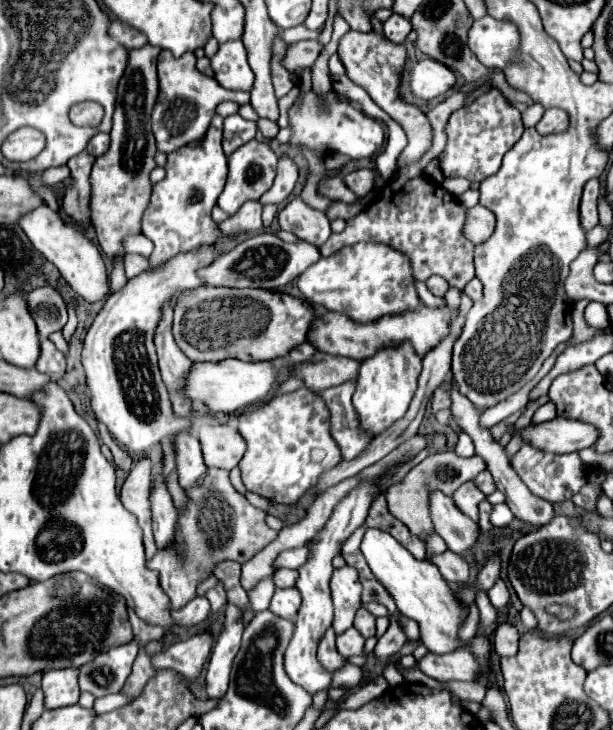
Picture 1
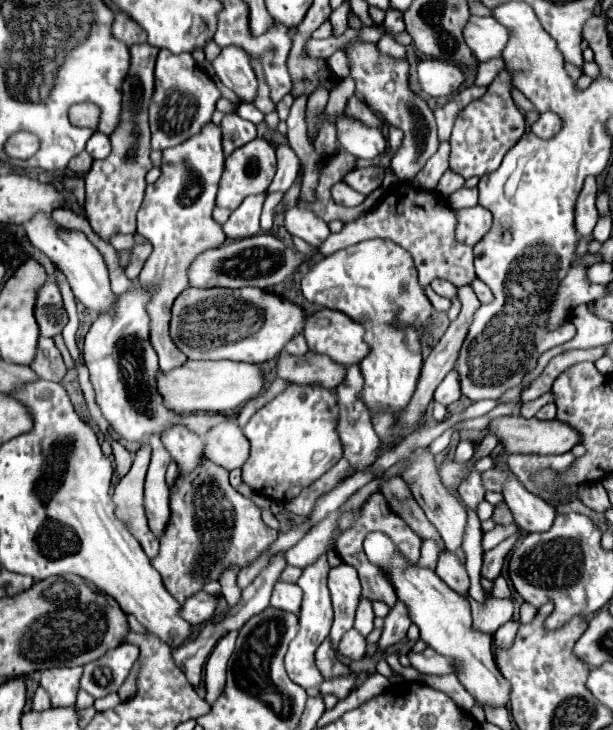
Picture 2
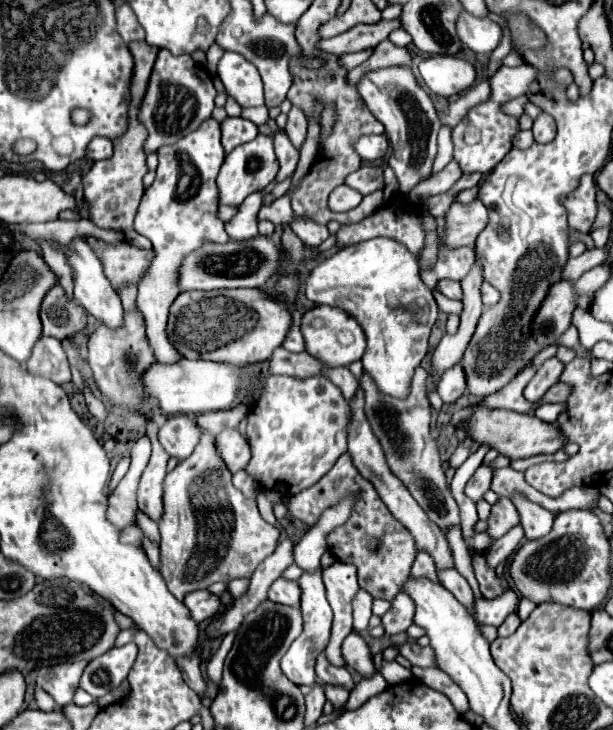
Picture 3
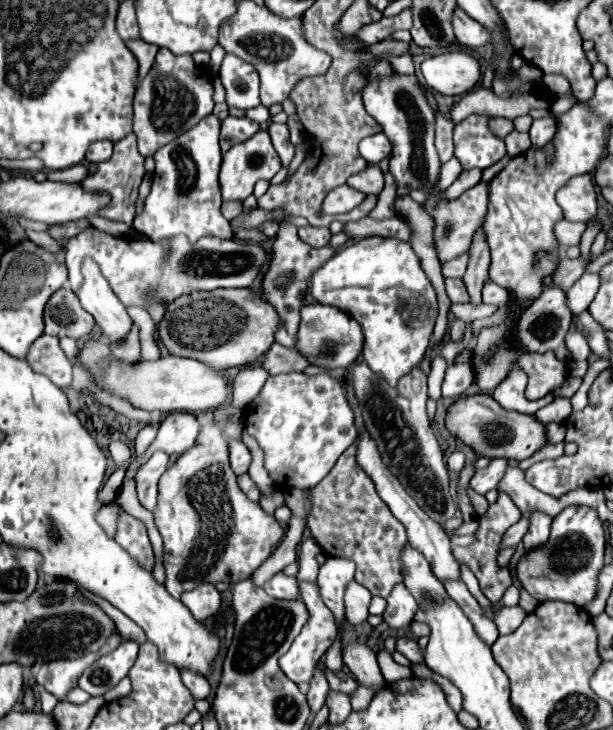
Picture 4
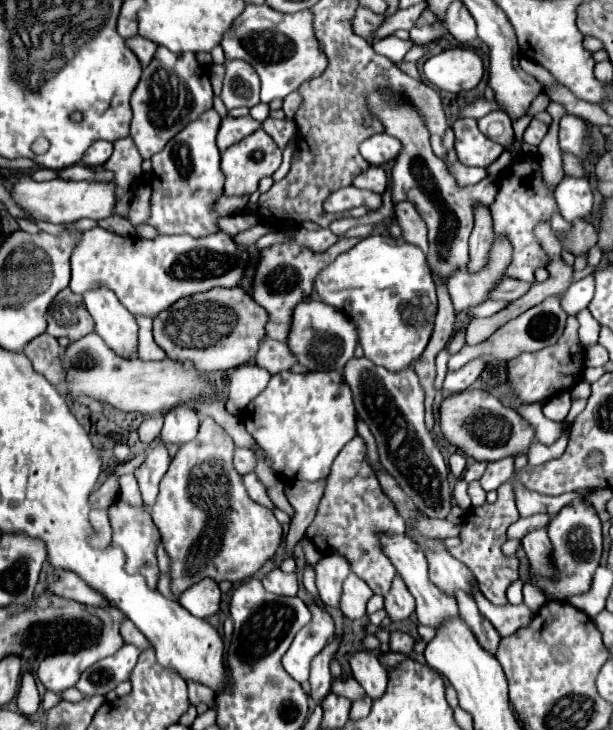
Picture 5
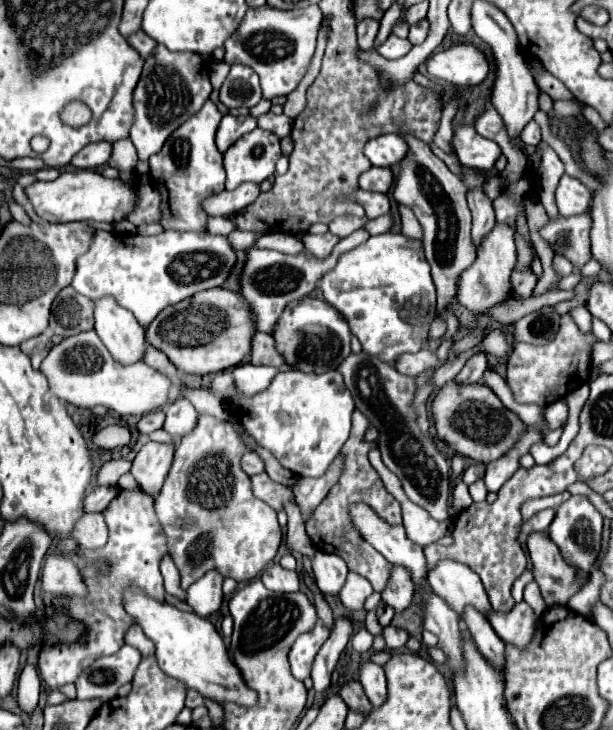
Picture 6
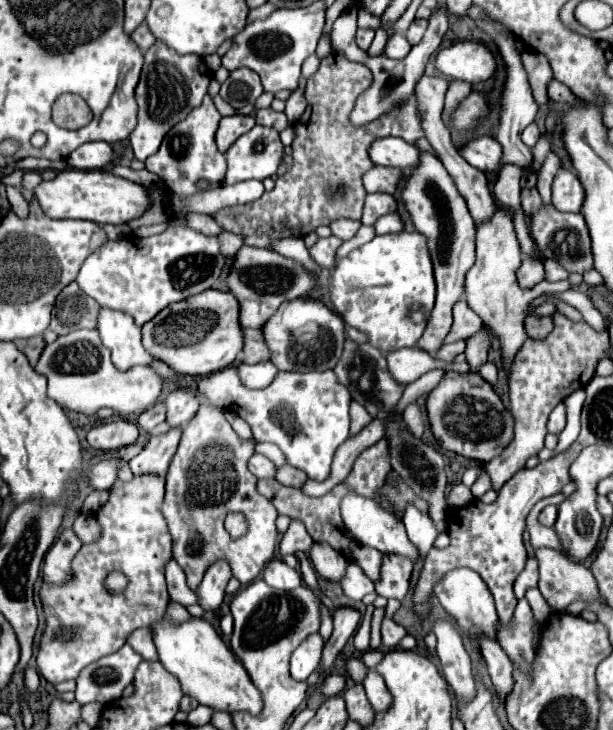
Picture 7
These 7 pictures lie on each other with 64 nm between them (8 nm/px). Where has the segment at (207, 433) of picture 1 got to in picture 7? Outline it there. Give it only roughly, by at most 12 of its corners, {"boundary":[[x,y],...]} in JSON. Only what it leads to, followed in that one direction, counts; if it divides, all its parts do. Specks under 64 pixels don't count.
{"boundary":[[254,454],[248,470],[256,478],[274,476],[274,464]]}

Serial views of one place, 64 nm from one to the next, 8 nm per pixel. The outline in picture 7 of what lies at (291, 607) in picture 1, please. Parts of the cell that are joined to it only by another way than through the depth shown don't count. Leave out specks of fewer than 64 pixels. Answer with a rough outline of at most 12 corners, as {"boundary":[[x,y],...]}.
{"boundary":[[272,560],[262,574],[272,588],[298,588],[300,572]]}

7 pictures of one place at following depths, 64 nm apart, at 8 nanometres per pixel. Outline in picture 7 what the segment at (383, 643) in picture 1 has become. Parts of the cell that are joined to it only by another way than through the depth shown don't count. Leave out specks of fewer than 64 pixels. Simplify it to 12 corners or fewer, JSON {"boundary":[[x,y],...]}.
{"boundary":[[384,556],[378,596],[402,602],[410,590],[412,562]]}

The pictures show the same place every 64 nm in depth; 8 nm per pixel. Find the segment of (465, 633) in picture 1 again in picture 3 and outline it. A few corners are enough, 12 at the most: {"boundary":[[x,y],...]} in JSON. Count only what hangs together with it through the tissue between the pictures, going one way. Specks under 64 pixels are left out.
{"boundary":[[506,590],[498,598],[476,598],[474,620],[498,628],[516,610],[518,596]]}

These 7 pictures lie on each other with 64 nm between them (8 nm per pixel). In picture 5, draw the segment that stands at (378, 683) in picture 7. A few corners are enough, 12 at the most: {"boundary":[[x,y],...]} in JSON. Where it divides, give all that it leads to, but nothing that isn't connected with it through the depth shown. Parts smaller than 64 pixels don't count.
{"boundary":[[374,652],[350,654],[354,678],[380,698],[388,674]]}

